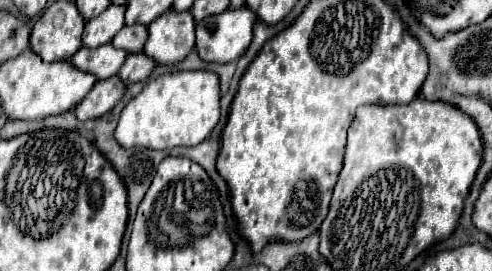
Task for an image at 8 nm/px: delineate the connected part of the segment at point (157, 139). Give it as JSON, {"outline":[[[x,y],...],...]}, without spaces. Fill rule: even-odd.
{"outline":[[[176,71],[148,81],[144,89],[122,109],[116,141],[122,147],[172,149],[202,143],[218,123],[220,77],[212,71]]]}

